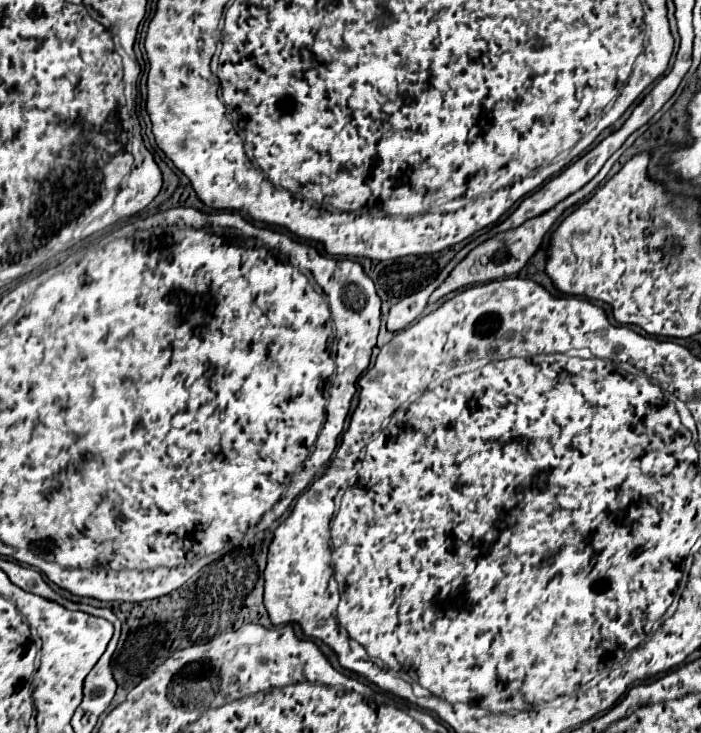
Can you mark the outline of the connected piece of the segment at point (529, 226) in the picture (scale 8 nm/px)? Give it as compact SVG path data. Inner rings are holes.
M568 197L564 199L562 203L558 203L556 207L552 207L550 211L546 211L544 215L538 215L530 221L526 221L522 227L516 227L516 229L510 229L510 231L504 231L504 233L498 233L494 235L492 239L480 243L476 249L472 249L464 261L460 261L454 271L448 275L448 279L430 295L430 303L436 303L438 299L442 299L444 295L456 291L456 289L462 289L466 285L476 285L476 283L486 283L486 281L496 281L496 279L504 279L508 275L514 275L518 273L528 261L530 257L540 249L542 245L542 239L544 235L550 231L550 227L556 223L556 219L576 203L576 197Z

